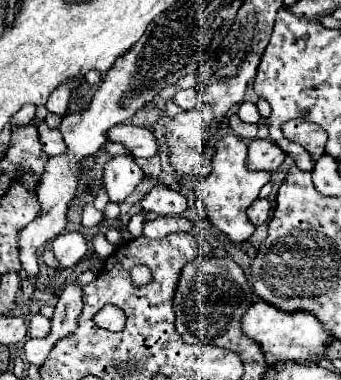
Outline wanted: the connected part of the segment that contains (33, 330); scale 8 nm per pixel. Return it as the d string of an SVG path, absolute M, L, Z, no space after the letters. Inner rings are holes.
M38 312L30 318L28 334L30 334L30 338L46 338L50 334L50 328L52 328L52 322Z

